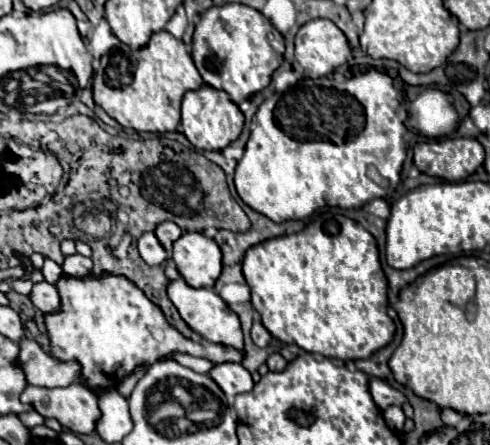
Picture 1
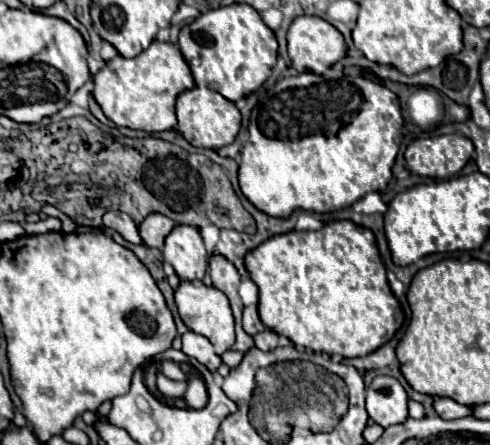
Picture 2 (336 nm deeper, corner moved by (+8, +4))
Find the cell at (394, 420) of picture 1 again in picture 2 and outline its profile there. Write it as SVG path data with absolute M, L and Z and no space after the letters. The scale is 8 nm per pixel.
M378 375L366 389L366 411L380 427L404 423L408 417L408 395L398 379Z

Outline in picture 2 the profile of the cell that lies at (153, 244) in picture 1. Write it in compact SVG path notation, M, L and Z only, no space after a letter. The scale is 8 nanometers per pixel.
M108 211L104 215L104 225L118 231L126 241L134 243L134 245L142 245L142 239L140 239L140 233L138 233L138 227L136 223L132 221L130 215L122 213L122 211Z

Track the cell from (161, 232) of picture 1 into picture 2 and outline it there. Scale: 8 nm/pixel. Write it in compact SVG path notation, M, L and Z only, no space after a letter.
M152 213L148 215L142 223L140 223L140 237L142 241L148 245L148 247L154 247L154 249L162 249L164 245L164 239L168 237L168 233L172 231L174 223L172 219L168 219L166 215L162 213Z

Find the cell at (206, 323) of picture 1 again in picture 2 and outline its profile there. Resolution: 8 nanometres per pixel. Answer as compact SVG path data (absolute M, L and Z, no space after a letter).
M182 281L174 291L174 299L184 325L190 331L208 337L218 355L222 355L234 345L234 319L232 319L230 303L222 291L216 291L216 287L206 287L204 283L196 285L190 281Z

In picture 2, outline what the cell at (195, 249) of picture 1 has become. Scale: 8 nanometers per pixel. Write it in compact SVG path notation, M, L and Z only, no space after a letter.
M176 225L164 243L162 257L182 281L196 281L206 275L208 251L196 227Z

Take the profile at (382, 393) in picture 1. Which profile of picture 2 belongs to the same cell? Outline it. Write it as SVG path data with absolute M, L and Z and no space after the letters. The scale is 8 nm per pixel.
M436 397L432 407L442 419L460 419L460 417L468 417L472 413L472 407L460 405L448 397Z

